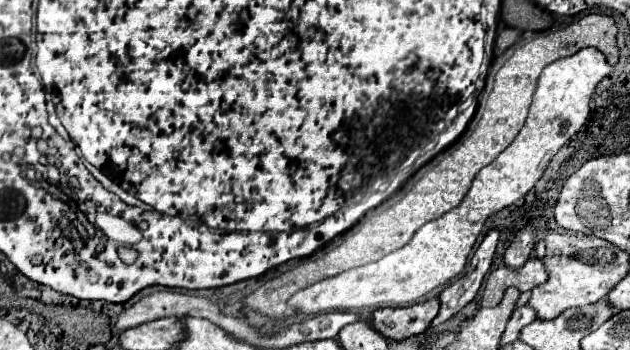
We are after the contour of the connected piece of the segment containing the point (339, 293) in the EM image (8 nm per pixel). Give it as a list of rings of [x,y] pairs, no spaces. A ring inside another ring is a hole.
[[[585,47],[571,57],[565,57],[565,59],[559,59],[559,61],[547,65],[537,81],[537,89],[535,89],[533,103],[529,107],[529,117],[527,117],[525,125],[521,127],[521,131],[517,133],[513,143],[505,151],[501,151],[497,159],[493,159],[487,167],[483,167],[477,173],[469,193],[463,197],[463,201],[455,209],[441,215],[439,219],[433,219],[431,223],[425,223],[405,247],[385,255],[383,259],[379,259],[375,263],[367,263],[363,267],[355,267],[351,271],[343,271],[341,275],[335,275],[331,279],[317,281],[313,285],[305,287],[303,291],[295,293],[287,301],[295,309],[295,315],[315,315],[315,313],[327,313],[327,311],[351,311],[351,309],[367,309],[367,307],[407,307],[407,305],[413,305],[419,297],[423,297],[431,289],[457,277],[465,269],[467,257],[469,257],[469,253],[471,253],[471,249],[473,249],[473,245],[483,229],[485,219],[489,215],[501,211],[503,207],[515,203],[517,199],[521,199],[537,183],[537,179],[547,169],[551,157],[571,139],[571,135],[575,135],[585,125],[585,121],[589,117],[591,95],[593,95],[597,83],[601,79],[605,79],[609,73],[611,73],[611,65],[605,61],[605,55],[595,47]]]

